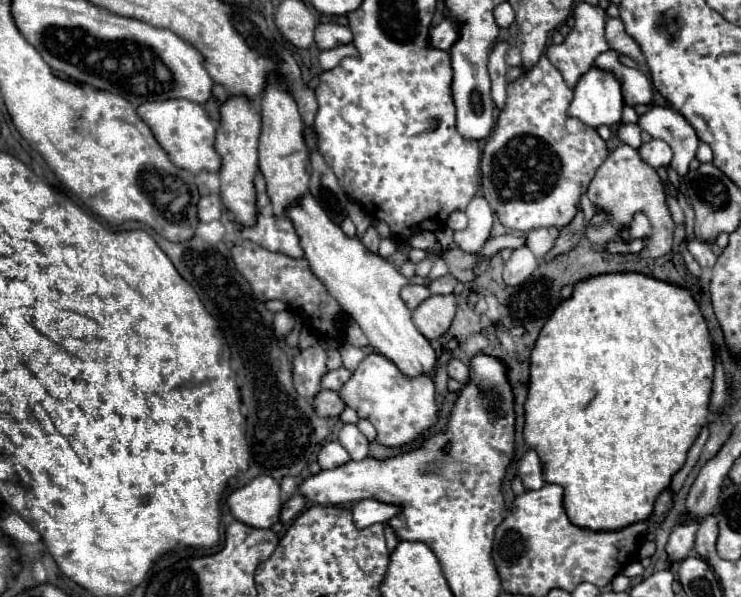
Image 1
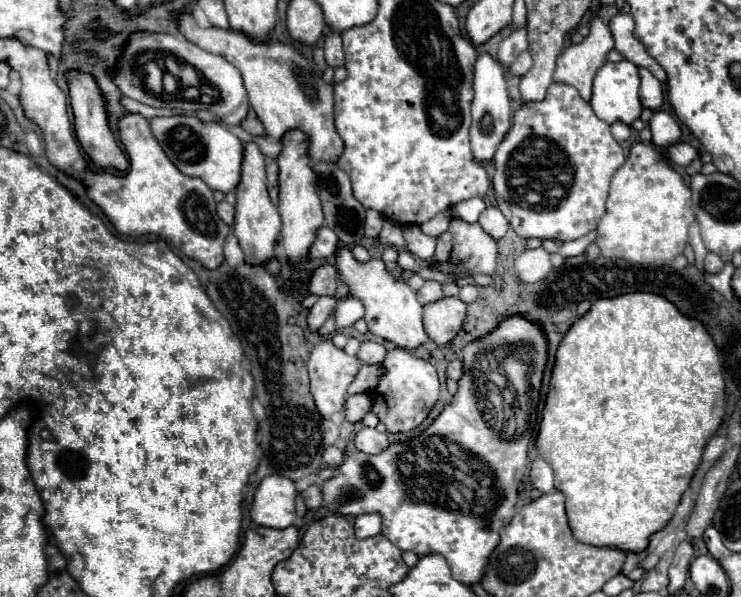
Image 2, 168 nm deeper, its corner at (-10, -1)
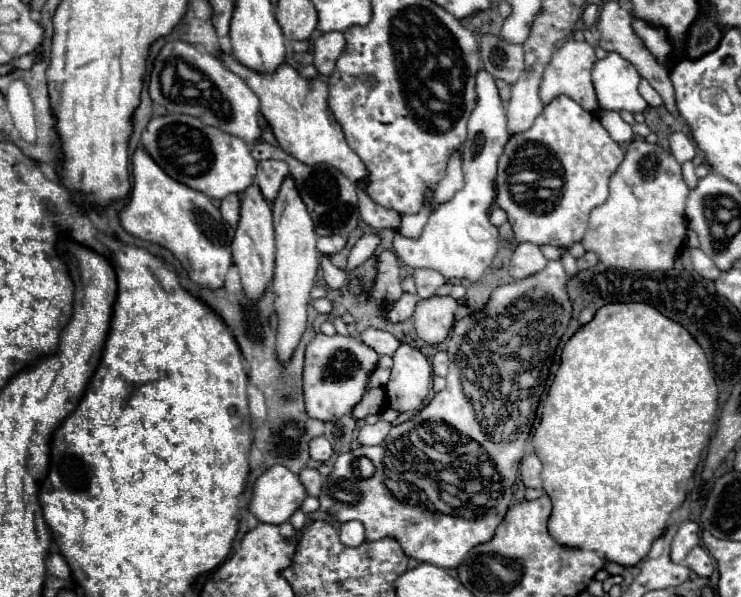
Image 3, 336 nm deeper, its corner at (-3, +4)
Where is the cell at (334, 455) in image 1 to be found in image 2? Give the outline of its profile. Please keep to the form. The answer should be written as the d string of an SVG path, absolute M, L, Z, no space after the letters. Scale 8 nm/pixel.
M327 447L323 451L323 463L327 463L329 467L339 467L343 463L343 451L337 449L337 447Z

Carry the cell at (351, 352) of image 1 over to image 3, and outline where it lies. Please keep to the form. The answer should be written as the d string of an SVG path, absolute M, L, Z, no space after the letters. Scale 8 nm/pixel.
M368 328L368 330L360 332L358 338L360 338L362 344L372 348L380 356L384 356L384 354L392 356L396 352L396 348L400 346L400 342L392 334L384 332L384 330L376 330L376 328Z

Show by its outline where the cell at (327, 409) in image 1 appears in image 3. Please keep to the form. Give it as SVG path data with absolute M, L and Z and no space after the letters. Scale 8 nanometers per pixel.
M370 388L362 396L362 400L354 406L352 418L360 420L360 418L366 418L368 414L378 414L382 410L382 404L384 404L384 390L382 388Z

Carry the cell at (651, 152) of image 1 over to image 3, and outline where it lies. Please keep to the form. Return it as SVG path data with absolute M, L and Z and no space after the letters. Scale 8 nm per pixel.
M674 132L674 134L670 134L668 142L670 142L670 152L672 152L672 156L674 156L680 164L686 162L686 160L692 160L692 158L696 156L696 148L694 148L692 140L690 140L686 134Z

